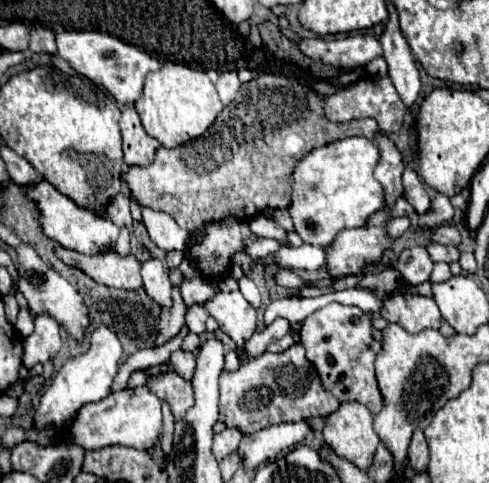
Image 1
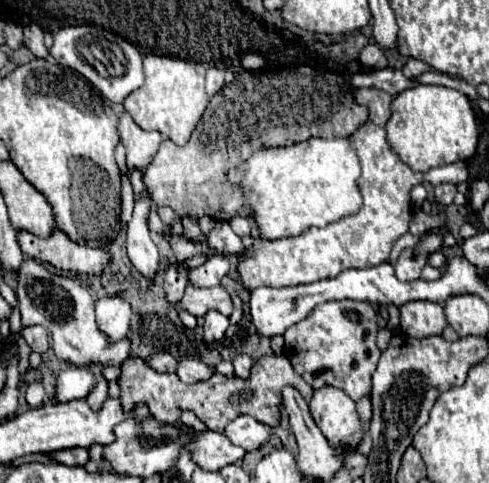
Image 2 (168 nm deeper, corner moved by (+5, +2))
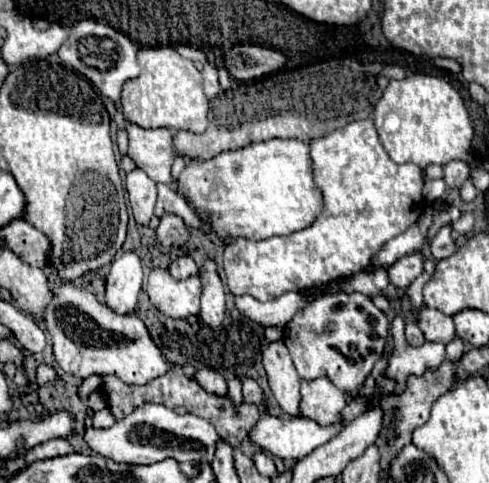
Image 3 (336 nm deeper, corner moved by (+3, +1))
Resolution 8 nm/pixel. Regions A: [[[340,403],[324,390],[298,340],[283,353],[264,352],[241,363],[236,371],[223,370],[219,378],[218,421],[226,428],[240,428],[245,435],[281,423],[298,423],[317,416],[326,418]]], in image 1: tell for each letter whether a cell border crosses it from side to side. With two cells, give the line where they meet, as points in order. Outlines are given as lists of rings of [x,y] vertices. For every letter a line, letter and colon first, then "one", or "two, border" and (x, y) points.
A: one

